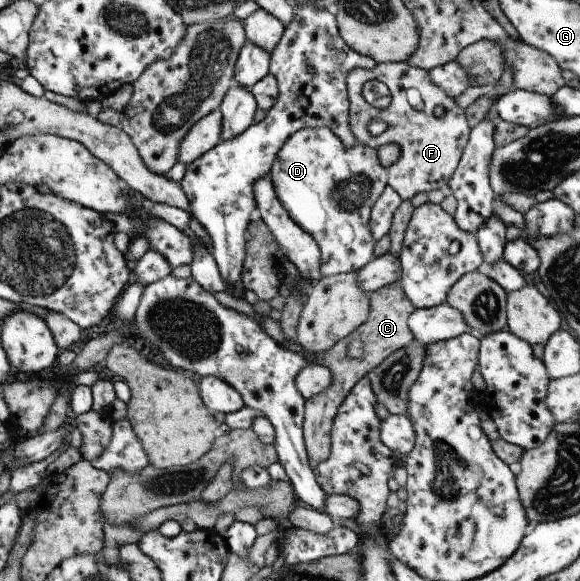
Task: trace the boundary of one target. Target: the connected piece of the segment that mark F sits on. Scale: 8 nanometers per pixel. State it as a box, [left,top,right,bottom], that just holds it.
[346,61,471,200]

